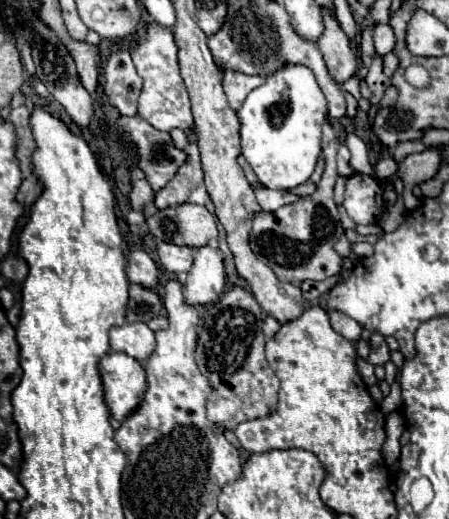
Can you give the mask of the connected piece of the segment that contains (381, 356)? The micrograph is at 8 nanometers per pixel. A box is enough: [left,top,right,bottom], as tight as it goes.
[369,333,389,365]

